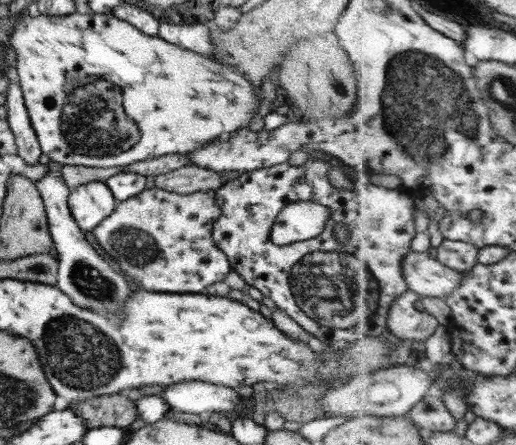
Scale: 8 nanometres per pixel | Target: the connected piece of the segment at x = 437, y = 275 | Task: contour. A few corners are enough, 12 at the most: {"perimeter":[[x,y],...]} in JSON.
{"perimeter":[[434,251],[410,252],[410,290],[446,299],[462,287],[464,272]]}

